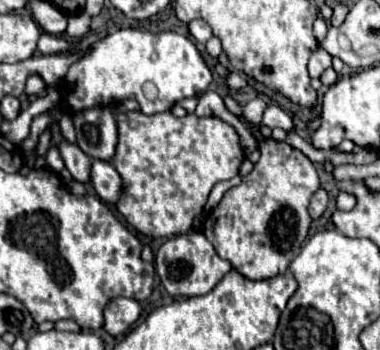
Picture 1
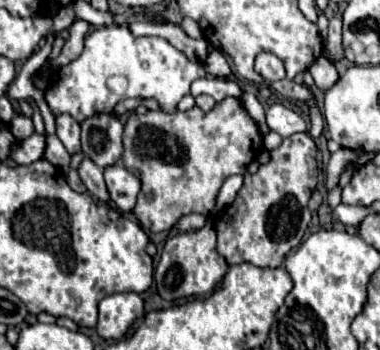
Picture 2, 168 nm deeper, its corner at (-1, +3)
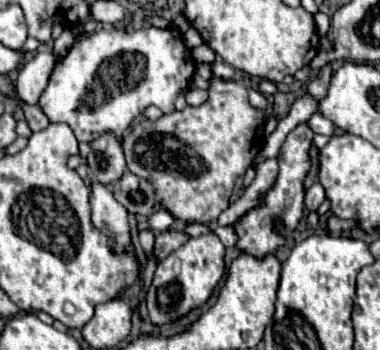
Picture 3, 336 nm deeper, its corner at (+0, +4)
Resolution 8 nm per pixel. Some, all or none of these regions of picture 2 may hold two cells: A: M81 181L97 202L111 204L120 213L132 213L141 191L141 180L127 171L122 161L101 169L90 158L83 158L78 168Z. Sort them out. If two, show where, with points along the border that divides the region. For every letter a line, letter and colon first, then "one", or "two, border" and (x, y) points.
A: two, border (104, 169), (103, 178), (111, 203)

